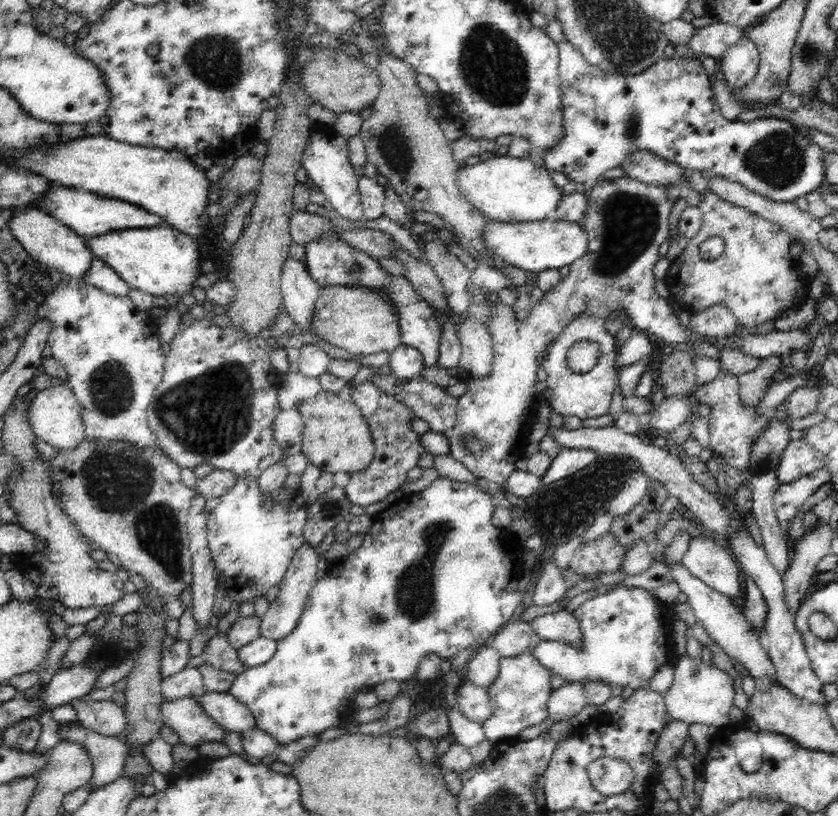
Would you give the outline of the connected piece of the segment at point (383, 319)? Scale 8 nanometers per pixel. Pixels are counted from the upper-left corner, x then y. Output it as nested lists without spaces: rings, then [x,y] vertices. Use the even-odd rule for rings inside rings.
[[[330,284],[321,288],[312,314],[311,330],[320,340],[338,346],[354,356],[370,356],[382,350],[389,353],[401,344],[398,315],[394,305],[377,290],[363,286]]]

